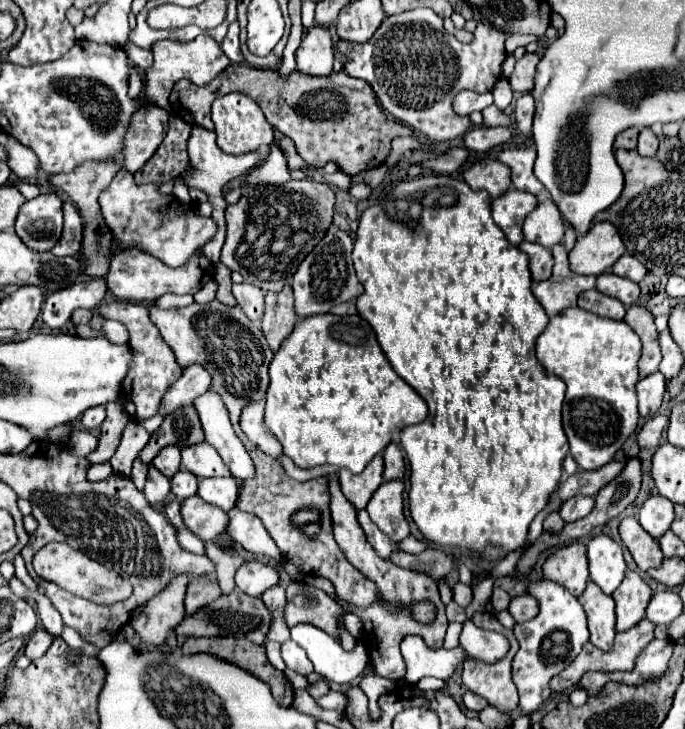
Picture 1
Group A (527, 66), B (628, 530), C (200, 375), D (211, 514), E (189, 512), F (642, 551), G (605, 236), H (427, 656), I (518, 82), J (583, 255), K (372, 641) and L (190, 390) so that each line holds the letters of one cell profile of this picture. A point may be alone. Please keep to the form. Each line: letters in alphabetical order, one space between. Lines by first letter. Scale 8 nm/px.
A I
B F
C L
D E
G J
H
K

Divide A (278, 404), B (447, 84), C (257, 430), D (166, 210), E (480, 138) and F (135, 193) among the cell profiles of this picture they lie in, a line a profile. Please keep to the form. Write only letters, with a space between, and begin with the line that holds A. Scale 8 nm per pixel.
A
B
C
D F
E

